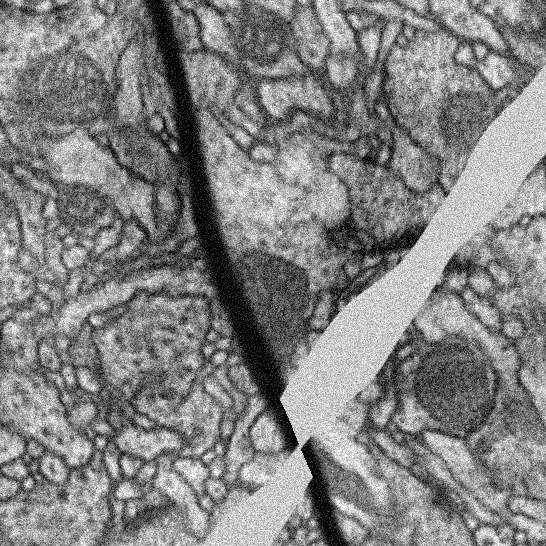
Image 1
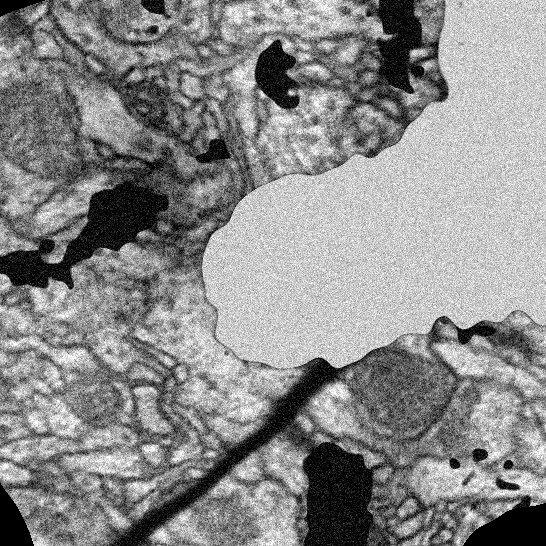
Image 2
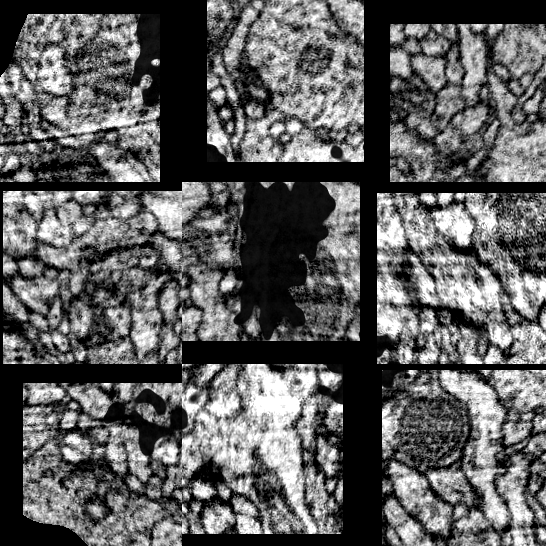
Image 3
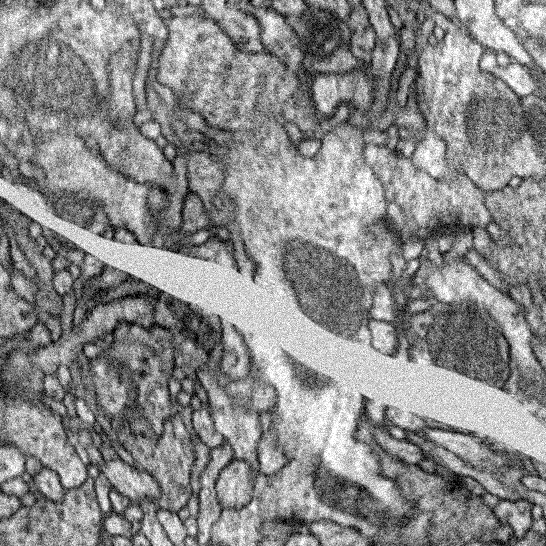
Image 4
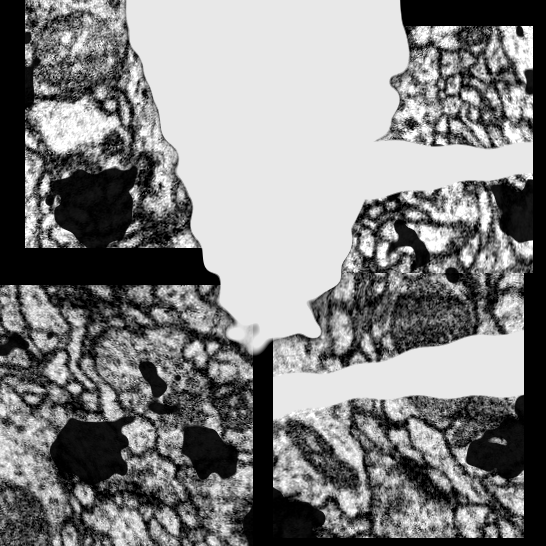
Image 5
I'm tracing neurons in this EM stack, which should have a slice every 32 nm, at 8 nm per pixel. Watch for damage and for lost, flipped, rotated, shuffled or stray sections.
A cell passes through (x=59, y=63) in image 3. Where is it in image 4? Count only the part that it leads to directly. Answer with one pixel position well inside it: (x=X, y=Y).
(x=5, y=98)

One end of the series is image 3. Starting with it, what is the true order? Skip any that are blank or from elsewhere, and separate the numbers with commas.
3, 4, 1, 2, 5

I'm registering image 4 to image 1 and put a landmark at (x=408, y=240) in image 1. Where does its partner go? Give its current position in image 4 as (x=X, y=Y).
(x=443, y=229)

